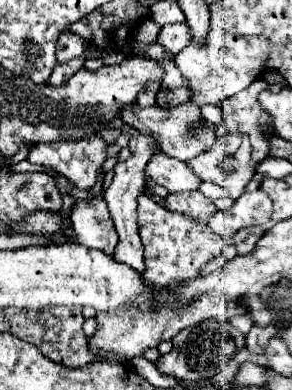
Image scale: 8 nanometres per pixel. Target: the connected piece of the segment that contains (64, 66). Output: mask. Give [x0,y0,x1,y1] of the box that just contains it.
[48,55,86,85]

